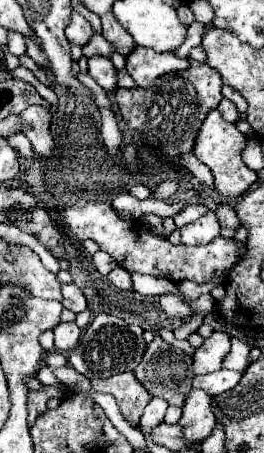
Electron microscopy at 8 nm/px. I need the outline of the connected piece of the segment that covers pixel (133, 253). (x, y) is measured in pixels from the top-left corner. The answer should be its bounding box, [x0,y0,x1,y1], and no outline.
[61,199,237,285]

